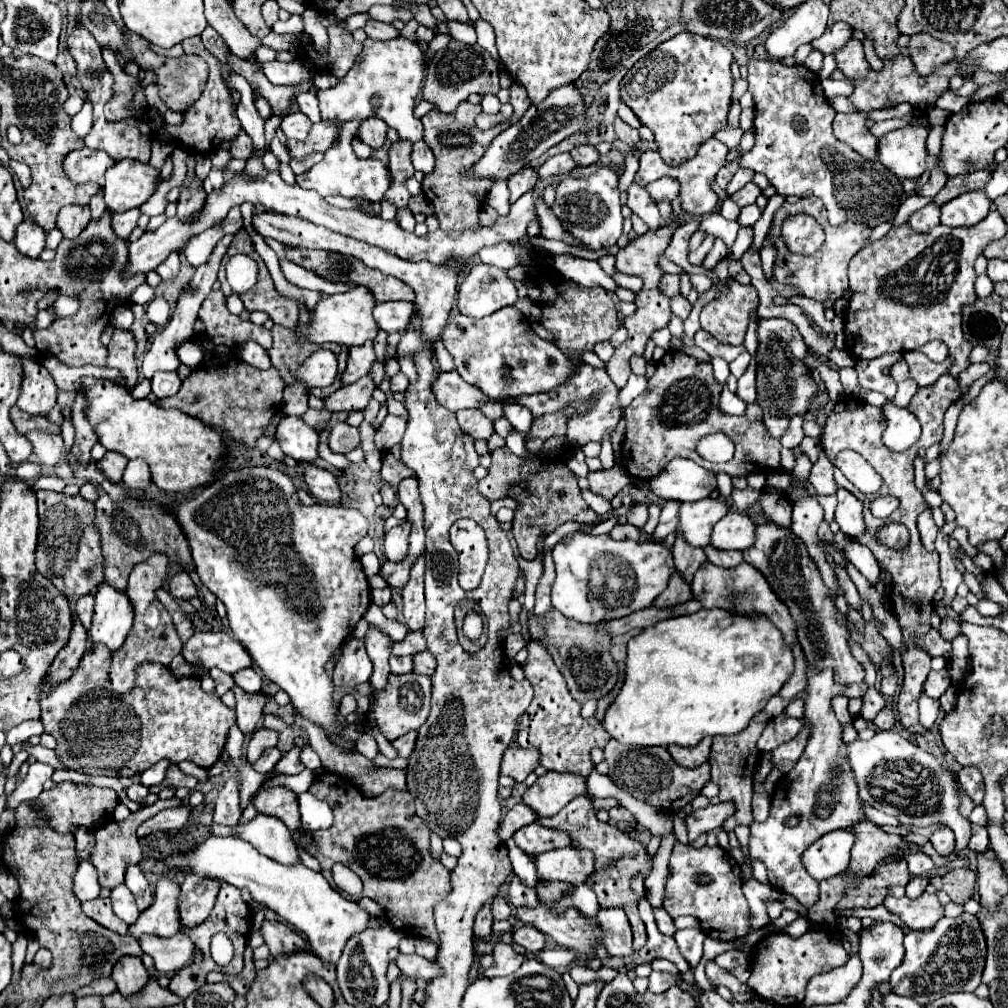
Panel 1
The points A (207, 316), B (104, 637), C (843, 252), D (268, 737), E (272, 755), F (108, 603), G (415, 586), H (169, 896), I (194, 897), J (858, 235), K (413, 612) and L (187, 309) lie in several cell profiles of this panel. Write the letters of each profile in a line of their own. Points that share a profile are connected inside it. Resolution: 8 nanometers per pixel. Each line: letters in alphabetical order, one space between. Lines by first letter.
A
B F
C J
D
E
G K
H
I
L

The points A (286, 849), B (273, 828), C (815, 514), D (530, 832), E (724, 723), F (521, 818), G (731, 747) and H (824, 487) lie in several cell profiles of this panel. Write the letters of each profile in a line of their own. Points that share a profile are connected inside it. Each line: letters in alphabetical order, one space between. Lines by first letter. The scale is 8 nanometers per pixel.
A B
C
D
E
F
G
H

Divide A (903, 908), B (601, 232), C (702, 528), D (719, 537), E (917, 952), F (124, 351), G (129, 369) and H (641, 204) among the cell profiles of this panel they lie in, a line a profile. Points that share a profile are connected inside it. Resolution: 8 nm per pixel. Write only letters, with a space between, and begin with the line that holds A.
A
B
C
D
E
F G
H

